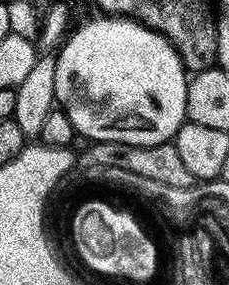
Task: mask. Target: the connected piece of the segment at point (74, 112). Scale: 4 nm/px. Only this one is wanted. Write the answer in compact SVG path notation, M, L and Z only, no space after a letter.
M97 16L90 22L85 22L77 31L66 37L59 53L55 58L55 76L53 77L53 96L56 105L65 111L65 115L71 120L71 124L77 132L89 138L90 142L118 142L129 146L163 146L172 143L173 137L177 135L177 130L187 120L185 117L185 105L187 104L187 71L181 62L181 57L177 54L177 49L168 42L161 34L149 29L131 18L124 16Z

